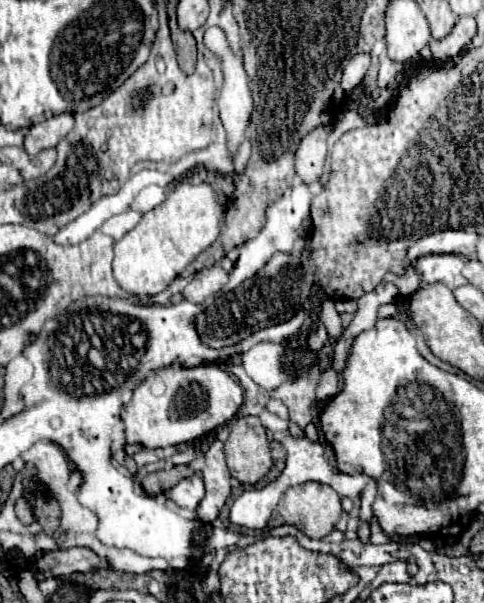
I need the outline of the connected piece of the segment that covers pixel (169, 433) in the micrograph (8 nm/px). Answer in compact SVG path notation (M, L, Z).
M170 365L152 371L136 389L132 401L122 411L122 421L126 425L126 443L140 443L146 449L158 449L168 445L180 445L200 435L226 425L242 407L244 389L230 377L230 373L218 365L198 365L180 367Z

